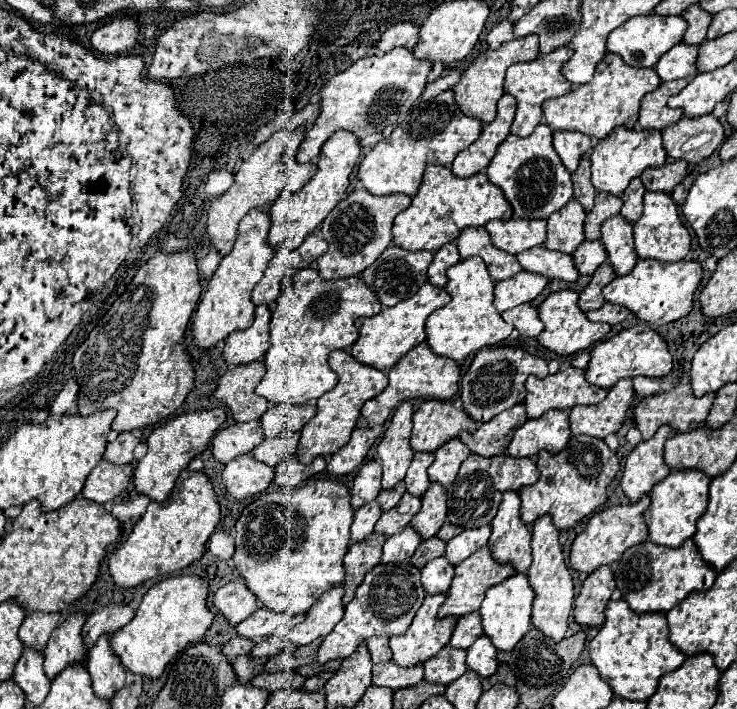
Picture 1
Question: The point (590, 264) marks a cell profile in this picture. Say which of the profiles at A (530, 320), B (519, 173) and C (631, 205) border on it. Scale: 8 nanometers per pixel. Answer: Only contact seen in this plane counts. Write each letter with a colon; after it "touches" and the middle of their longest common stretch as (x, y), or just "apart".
A: apart
B: apart
C: apart

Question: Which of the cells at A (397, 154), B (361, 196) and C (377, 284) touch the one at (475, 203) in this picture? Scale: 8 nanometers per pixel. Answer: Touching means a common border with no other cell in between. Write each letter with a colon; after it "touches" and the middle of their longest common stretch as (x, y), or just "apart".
A: touches (424, 171)
B: touches (395, 218)
C: touches (409, 249)

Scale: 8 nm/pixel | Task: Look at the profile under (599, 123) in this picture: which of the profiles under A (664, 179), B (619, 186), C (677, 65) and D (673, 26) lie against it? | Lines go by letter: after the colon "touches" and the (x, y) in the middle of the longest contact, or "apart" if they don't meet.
A: apart
B: touches (616, 128)
C: touches (657, 74)
D: touches (628, 63)

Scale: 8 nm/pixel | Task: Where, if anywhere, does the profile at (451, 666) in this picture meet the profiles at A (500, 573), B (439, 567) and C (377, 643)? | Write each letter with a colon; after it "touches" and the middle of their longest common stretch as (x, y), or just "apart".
A: apart
B: apart
C: apart

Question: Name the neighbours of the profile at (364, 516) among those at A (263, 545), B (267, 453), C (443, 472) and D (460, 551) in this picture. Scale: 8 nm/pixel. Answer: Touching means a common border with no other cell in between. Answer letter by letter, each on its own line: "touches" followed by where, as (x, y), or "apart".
A: touches (351, 526)
B: apart
C: apart
D: apart

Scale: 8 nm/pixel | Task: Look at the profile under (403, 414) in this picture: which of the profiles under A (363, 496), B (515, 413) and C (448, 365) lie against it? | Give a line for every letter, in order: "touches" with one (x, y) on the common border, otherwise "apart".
A: touches (382, 472)
B: apart
C: touches (394, 410)

